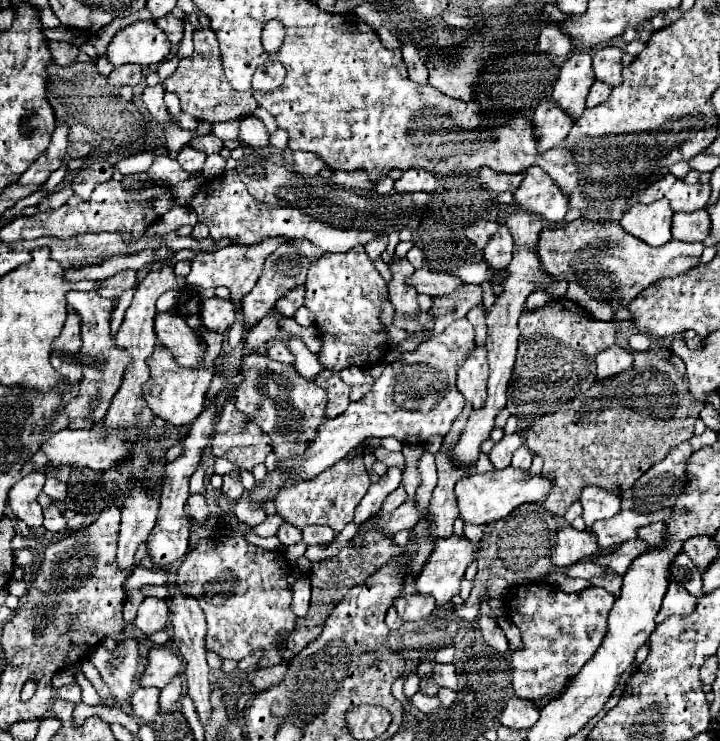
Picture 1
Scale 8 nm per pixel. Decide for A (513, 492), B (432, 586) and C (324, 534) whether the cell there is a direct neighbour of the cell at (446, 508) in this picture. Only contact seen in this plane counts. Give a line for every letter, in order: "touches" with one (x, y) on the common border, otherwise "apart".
A: touches (456, 494)
B: touches (444, 536)
C: apart

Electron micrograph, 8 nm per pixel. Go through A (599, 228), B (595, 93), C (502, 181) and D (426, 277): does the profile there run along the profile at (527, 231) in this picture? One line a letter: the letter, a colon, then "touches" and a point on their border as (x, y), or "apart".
A: touches (538, 237)
B: apart
C: apart
D: apart

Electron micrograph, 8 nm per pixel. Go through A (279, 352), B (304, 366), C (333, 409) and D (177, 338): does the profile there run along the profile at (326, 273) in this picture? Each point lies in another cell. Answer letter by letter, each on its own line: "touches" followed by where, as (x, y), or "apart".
A: apart
B: touches (319, 361)
C: touches (330, 370)
D: apart

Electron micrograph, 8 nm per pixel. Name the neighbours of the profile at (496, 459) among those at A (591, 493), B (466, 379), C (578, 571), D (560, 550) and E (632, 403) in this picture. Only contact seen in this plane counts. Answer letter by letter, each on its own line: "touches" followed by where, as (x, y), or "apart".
A: apart
B: apart
C: apart
D: apart
E: touches (521, 437)

